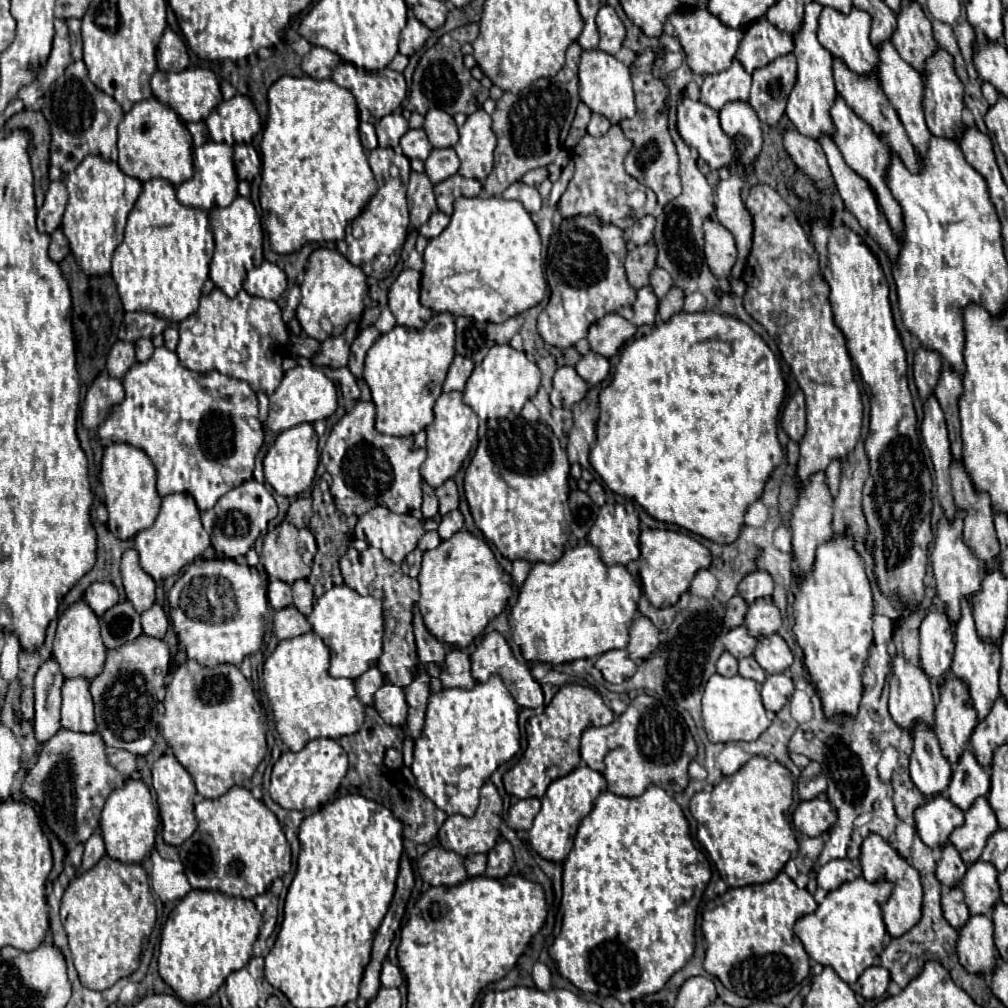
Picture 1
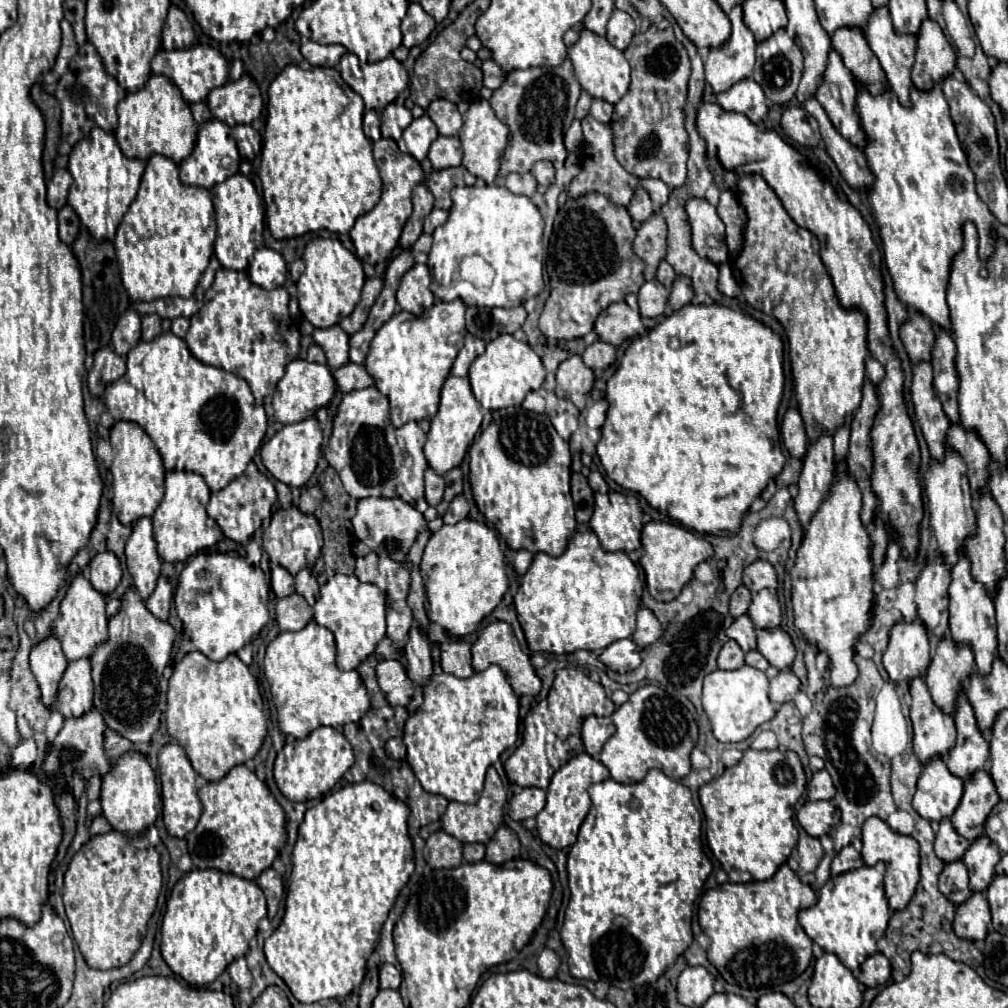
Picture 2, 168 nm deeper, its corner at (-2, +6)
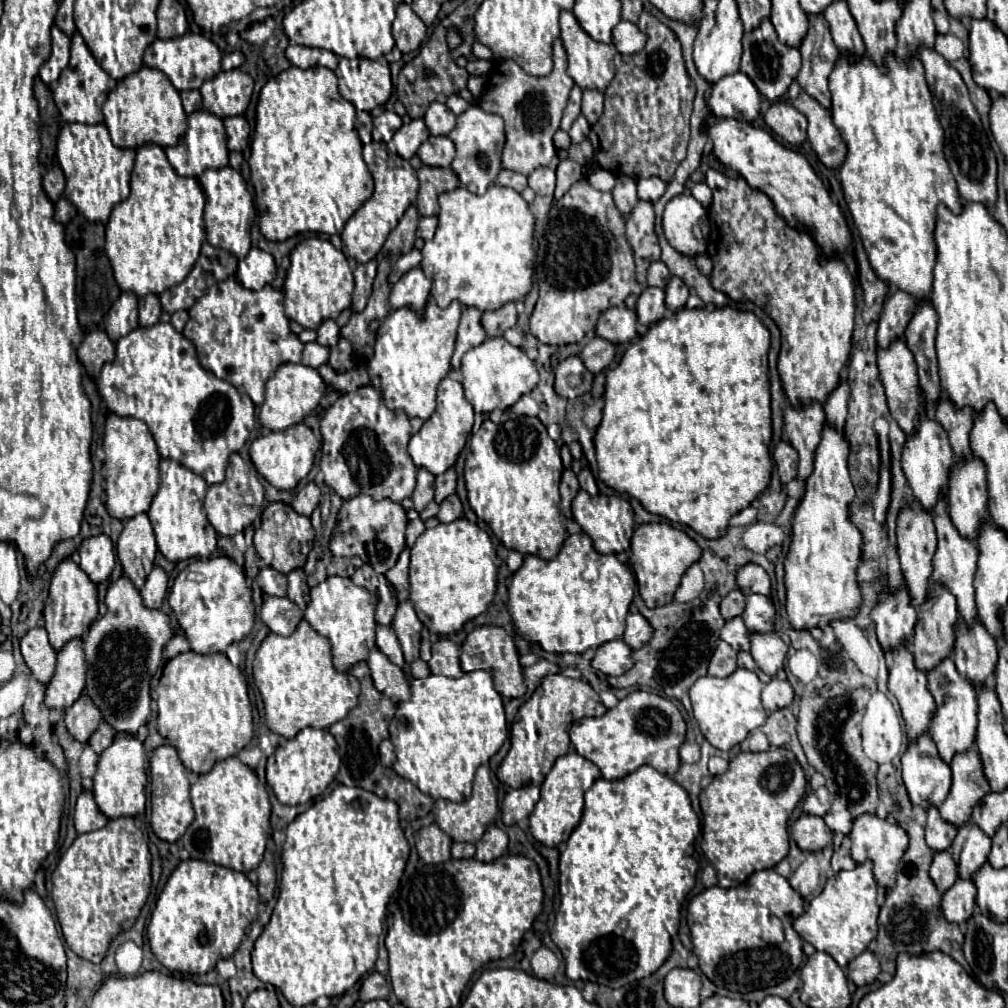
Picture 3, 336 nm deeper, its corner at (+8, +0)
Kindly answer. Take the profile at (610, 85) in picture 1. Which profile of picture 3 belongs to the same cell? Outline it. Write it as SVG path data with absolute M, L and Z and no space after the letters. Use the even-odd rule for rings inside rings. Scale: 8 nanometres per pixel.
M570 10L560 12L560 40L568 54L568 76L582 88L582 90L600 90L604 92L610 80L614 78L614 50L608 44L592 40L578 24L576 16Z

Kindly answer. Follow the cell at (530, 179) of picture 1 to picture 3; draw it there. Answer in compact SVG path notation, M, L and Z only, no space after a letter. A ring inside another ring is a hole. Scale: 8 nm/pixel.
M536 168L528 176L528 186L540 196L552 196L556 186L555 171L550 168Z

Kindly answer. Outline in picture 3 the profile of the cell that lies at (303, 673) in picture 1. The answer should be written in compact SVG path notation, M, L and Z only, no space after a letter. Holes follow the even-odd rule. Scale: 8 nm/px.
M302 620L290 636L270 632L264 638L254 658L254 680L264 700L268 728L284 738L294 738L308 726L332 726L358 704L360 694L358 678L334 668L330 642L306 620Z

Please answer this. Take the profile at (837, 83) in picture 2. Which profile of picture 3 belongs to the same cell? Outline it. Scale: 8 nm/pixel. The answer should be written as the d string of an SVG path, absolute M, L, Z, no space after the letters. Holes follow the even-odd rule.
M810 14L808 22L808 32L800 42L802 70L796 80L824 108L830 108L828 74L832 72L832 66L840 52L832 40L828 22L822 14Z

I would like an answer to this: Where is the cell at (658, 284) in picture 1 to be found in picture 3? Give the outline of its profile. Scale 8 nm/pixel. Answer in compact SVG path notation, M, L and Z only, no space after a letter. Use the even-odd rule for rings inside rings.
M652 262L652 266L648 268L648 286L658 286L658 288L666 288L666 284L670 282L670 272L666 268L664 262Z

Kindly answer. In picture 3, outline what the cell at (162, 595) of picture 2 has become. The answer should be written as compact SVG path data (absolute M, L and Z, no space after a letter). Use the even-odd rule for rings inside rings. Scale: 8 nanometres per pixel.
M154 568L148 578L146 578L146 584L140 588L140 594L144 598L144 606L148 608L160 608L162 606L162 600L166 596L166 590L168 590L168 576L162 568Z

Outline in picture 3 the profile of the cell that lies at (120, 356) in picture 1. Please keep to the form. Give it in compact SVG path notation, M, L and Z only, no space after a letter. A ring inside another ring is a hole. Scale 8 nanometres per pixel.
M122 292L104 320L104 330L108 332L112 342L118 342L124 334L132 332L136 326L138 326L138 296L132 292Z

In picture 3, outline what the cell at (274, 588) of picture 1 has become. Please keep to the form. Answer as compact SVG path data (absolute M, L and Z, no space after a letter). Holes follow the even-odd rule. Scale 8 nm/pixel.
M262 566L256 576L256 582L264 594L286 596L286 576L280 574L278 570L274 570L272 566Z

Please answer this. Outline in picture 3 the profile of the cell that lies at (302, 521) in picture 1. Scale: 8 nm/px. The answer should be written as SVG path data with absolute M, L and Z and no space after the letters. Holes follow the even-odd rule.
M308 482L304 488L300 488L294 496L294 502L292 502L292 508L298 512L298 514L304 514L304 516L310 516L312 510L318 506L320 502L320 488L316 486L316 482Z

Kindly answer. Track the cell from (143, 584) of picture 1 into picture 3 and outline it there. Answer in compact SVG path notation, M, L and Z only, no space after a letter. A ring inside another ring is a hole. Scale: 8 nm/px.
M142 512L124 522L116 550L124 566L124 574L134 582L136 588L142 588L150 570L154 568L156 556L156 538L148 514Z

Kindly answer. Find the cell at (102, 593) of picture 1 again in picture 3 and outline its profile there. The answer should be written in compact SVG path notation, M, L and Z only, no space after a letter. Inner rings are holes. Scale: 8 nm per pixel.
M100 534L86 538L78 550L80 550L80 568L88 574L88 578L94 584L104 582L116 564L114 544L110 536Z

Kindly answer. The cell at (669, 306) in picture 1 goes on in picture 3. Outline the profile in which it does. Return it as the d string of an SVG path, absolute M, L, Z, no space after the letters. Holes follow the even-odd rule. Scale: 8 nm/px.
M674 276L666 286L666 308L670 312L678 312L680 308L686 306L686 300L688 300L688 288L680 278Z

